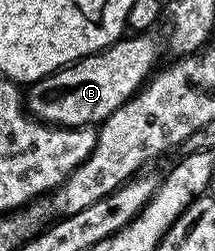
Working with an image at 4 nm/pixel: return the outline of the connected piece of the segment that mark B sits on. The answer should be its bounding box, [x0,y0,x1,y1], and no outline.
[26,34,162,128]

